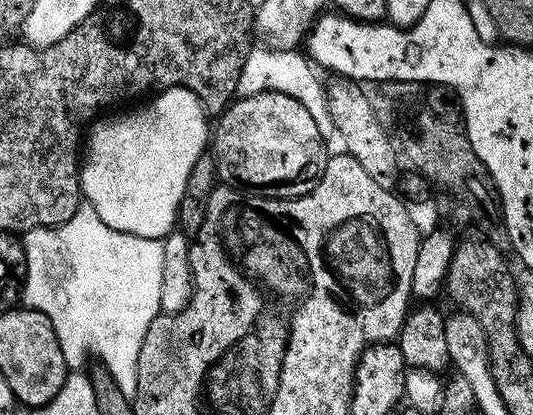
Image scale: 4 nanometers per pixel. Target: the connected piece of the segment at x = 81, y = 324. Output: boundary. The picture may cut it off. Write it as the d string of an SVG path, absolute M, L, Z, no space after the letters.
M87 205L78 207L71 218L67 219L64 223L57 224L55 227L32 227L31 230L23 234L22 242L24 245L25 278L24 286L21 288L21 302L23 306L33 308L35 311L40 311L47 316L52 328L55 329L55 336L58 337L59 348L62 349L64 363L67 364L69 370L81 370L85 366L83 363L84 360L87 359L88 353L93 350L98 355L97 360L103 364L107 370L112 368L112 363L116 363L116 359L124 359L124 355L128 355L128 359L132 359L132 377L137 377L138 353L141 352L142 341L145 339L149 325L162 311L163 242L159 239L146 239L140 235L114 230L112 226L106 225L106 223L98 217L96 211Z

